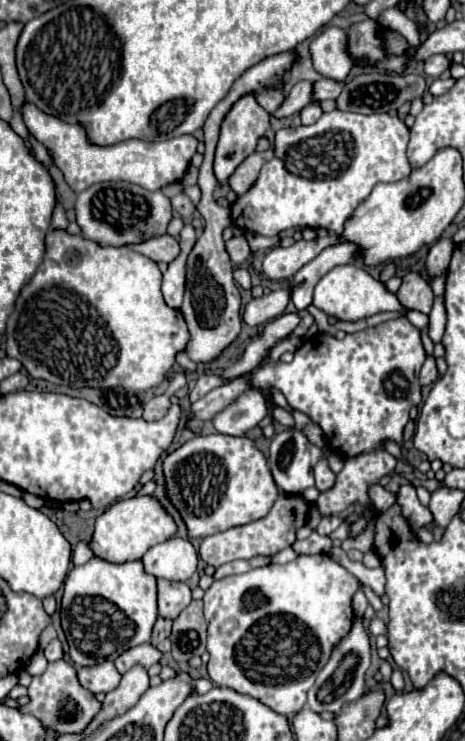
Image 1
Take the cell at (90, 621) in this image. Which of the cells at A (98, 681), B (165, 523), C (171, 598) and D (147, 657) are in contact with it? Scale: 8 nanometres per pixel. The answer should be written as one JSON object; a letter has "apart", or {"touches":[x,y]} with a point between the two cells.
{"A":{"touches":[95,664]},"B":{"touches":[115,562]},"C":{"touches":[156,596]},"D":{"touches":[130,648]}}

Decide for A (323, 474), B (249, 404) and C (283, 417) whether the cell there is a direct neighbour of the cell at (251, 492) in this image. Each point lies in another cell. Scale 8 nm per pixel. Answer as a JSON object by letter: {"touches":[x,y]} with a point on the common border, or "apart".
{"A":"apart","B":{"touches":[229,435]},"C":"apart"}

